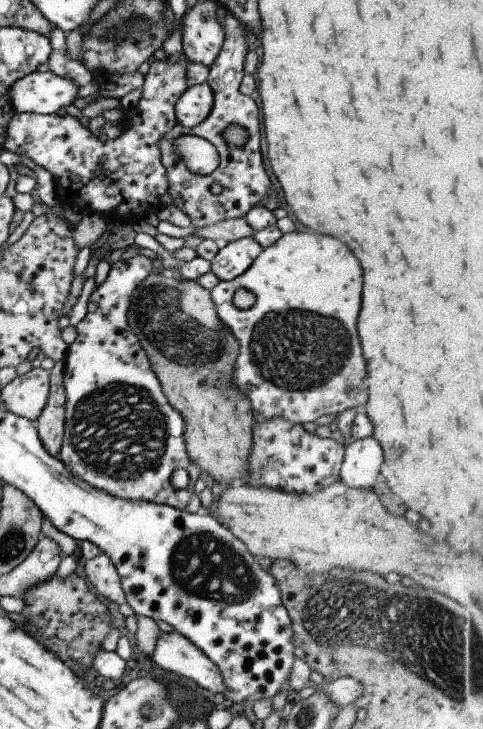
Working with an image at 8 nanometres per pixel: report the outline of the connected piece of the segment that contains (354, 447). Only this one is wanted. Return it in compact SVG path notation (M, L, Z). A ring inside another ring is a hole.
M371 437L352 440L344 446L344 455L338 480L347 488L373 490L373 482L380 473L382 452L379 444Z

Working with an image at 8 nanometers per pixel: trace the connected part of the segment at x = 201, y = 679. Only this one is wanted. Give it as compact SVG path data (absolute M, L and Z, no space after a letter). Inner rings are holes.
M175 630L160 632L149 658L158 668L182 677L198 690L207 689L213 694L223 694L225 686L221 684L217 666Z

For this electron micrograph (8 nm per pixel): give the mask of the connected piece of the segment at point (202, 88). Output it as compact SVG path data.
M207 83L186 87L173 108L177 124L185 128L201 124L207 118L212 102L213 93Z

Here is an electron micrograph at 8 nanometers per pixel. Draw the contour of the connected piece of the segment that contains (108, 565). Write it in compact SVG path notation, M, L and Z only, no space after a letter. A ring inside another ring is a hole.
M99 553L95 558L84 562L84 580L89 582L93 591L116 604L125 604L125 596L121 590L119 575L114 564L106 554Z

